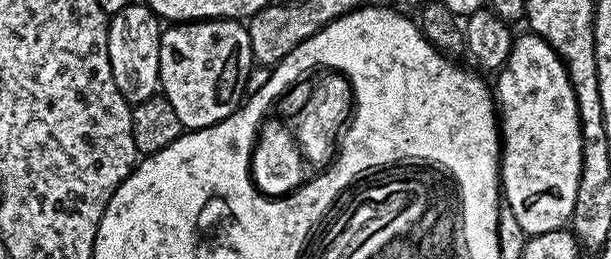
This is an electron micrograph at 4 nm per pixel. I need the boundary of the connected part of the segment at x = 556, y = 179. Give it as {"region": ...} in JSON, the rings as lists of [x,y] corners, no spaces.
{"region":[[[533,33],[520,34],[513,40],[510,55],[503,68],[497,72],[498,77],[495,85],[494,81],[494,100],[498,110],[498,127],[501,131],[501,159],[500,174],[502,197],[506,207],[518,220],[518,225],[522,227],[527,236],[544,234],[546,231],[558,230],[563,228],[573,215],[574,203],[577,201],[578,179],[581,177],[581,159],[583,146],[581,139],[580,116],[578,115],[577,100],[574,99],[573,85],[569,81],[569,75],[565,71],[564,64],[561,63],[557,53],[539,36]]]}

